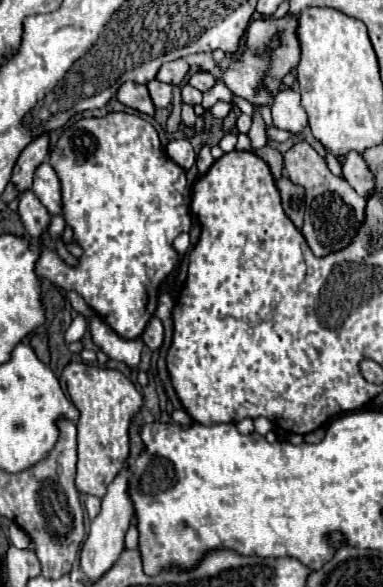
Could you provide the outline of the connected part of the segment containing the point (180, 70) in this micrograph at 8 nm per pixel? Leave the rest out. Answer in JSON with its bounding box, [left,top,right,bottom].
[158,59,190,85]

